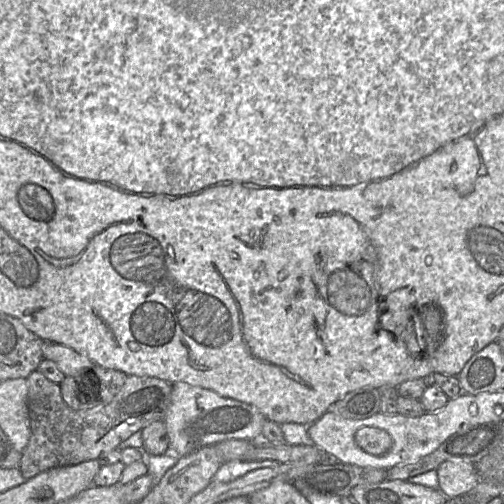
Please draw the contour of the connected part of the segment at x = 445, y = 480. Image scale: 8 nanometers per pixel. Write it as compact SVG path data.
M450 458L437 468L439 489L448 498L468 494L478 484L476 463L461 458Z

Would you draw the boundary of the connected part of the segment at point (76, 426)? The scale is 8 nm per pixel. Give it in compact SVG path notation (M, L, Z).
M39 370L28 376L27 385L31 436L19 464L19 470L27 480L49 469L97 459L102 453L117 449L121 442L135 432L141 431L152 422L163 420L171 403L172 391L172 384L165 380L129 375L110 403L87 410L75 410L63 400L60 385L47 379Z

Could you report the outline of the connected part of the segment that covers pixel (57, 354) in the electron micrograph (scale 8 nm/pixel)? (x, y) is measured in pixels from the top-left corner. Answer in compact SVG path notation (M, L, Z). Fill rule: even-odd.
M43 340L41 349L43 358L55 362L65 376L81 376L94 366L89 358L61 344Z

